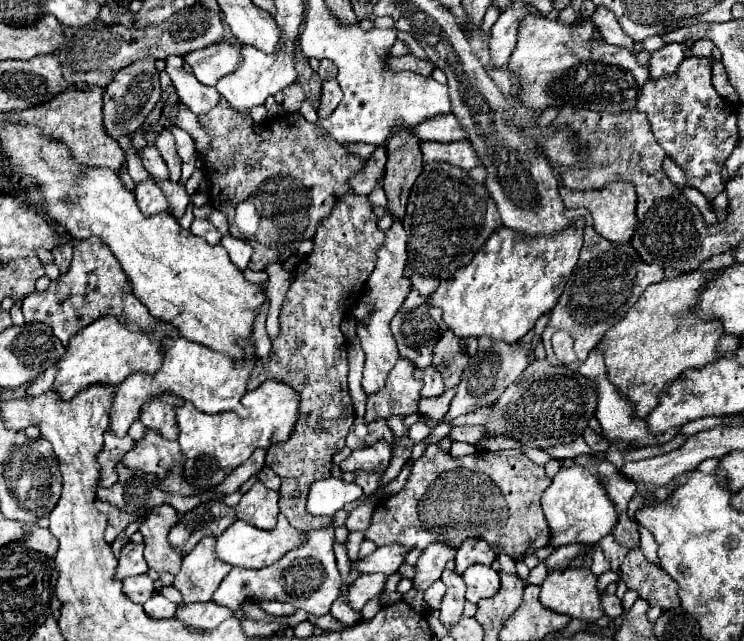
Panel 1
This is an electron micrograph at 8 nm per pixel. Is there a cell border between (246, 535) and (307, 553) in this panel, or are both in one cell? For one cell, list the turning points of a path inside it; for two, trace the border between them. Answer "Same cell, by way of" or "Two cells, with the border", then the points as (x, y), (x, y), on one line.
Two cells, with the border (233, 567), (260, 569), (271, 566), (274, 562), (280, 560), (280, 557), (284, 556), (286, 552), (299, 548), (304, 543), (305, 533)

